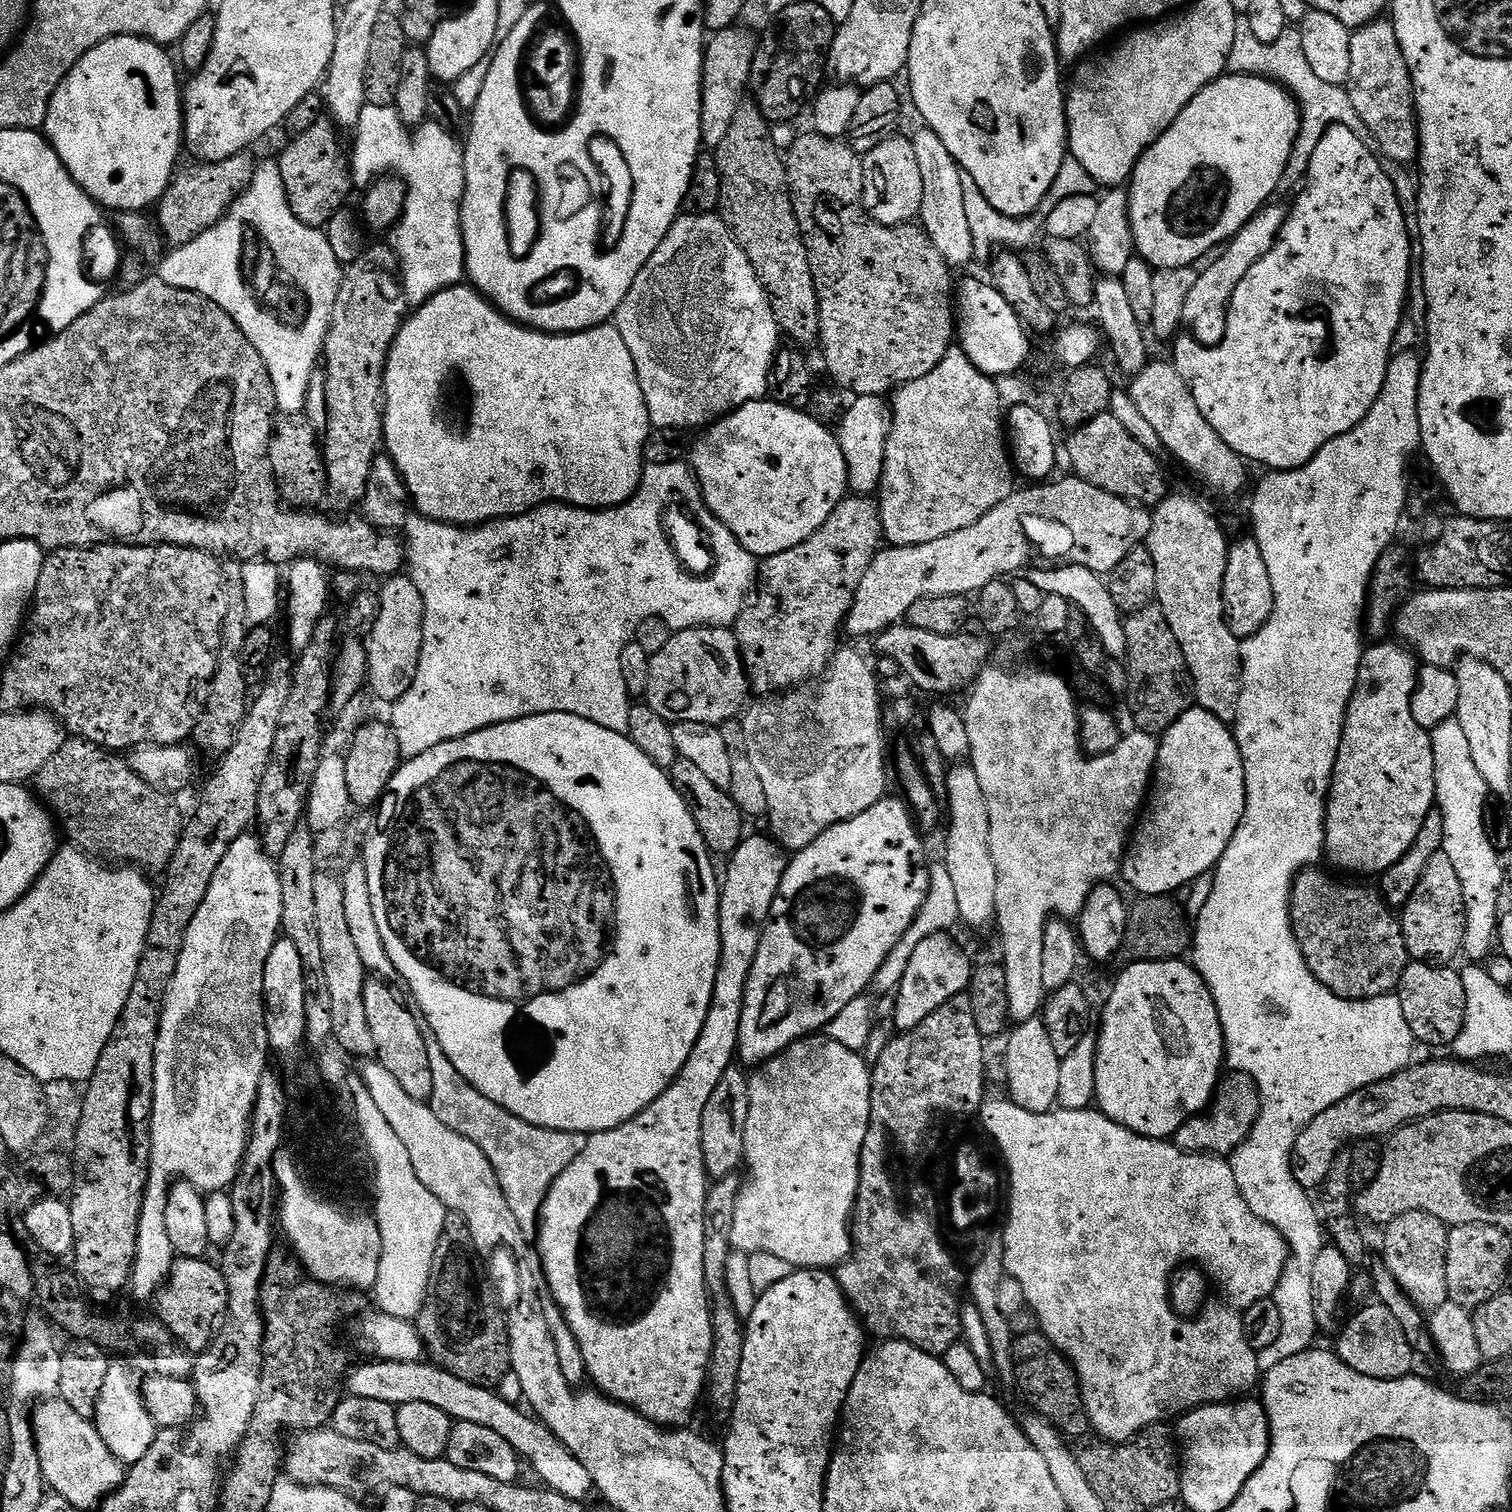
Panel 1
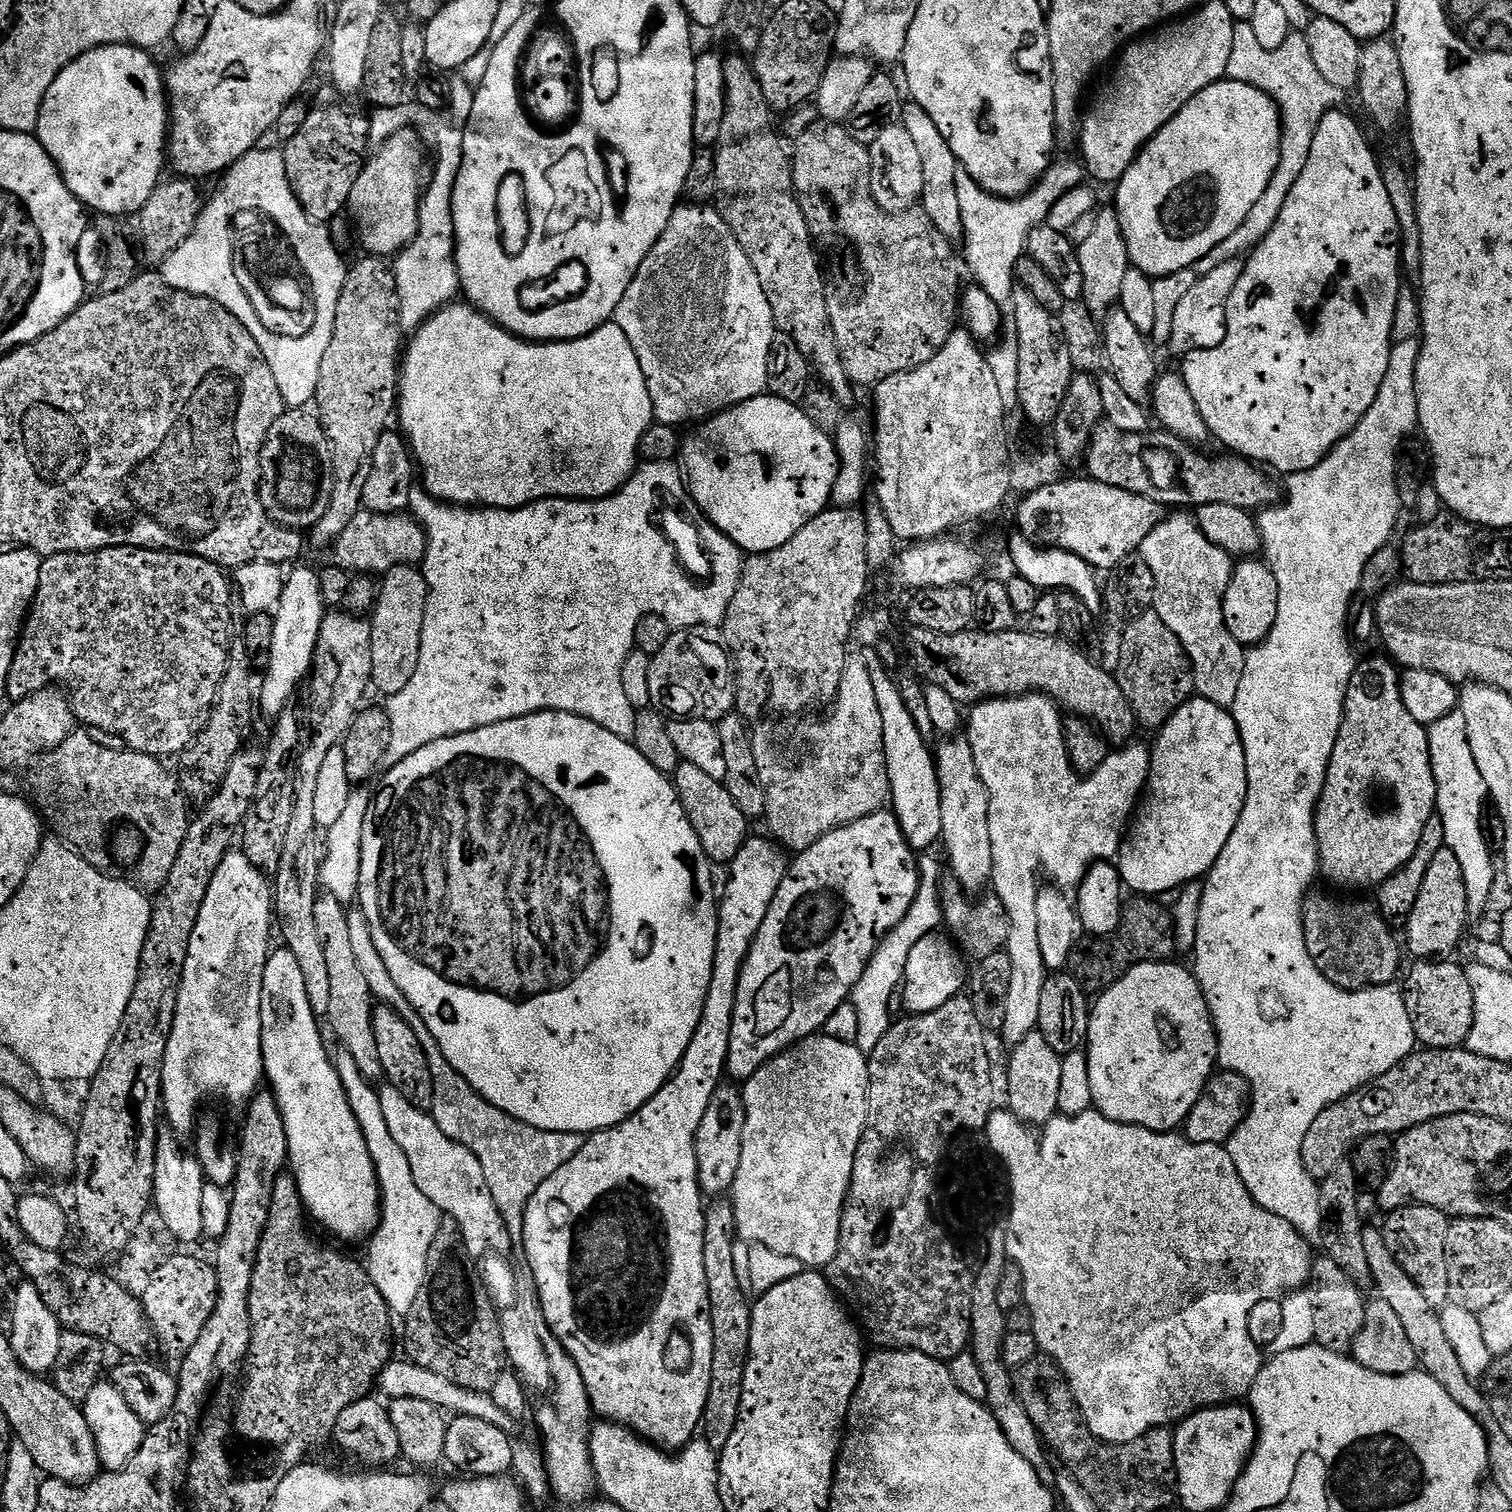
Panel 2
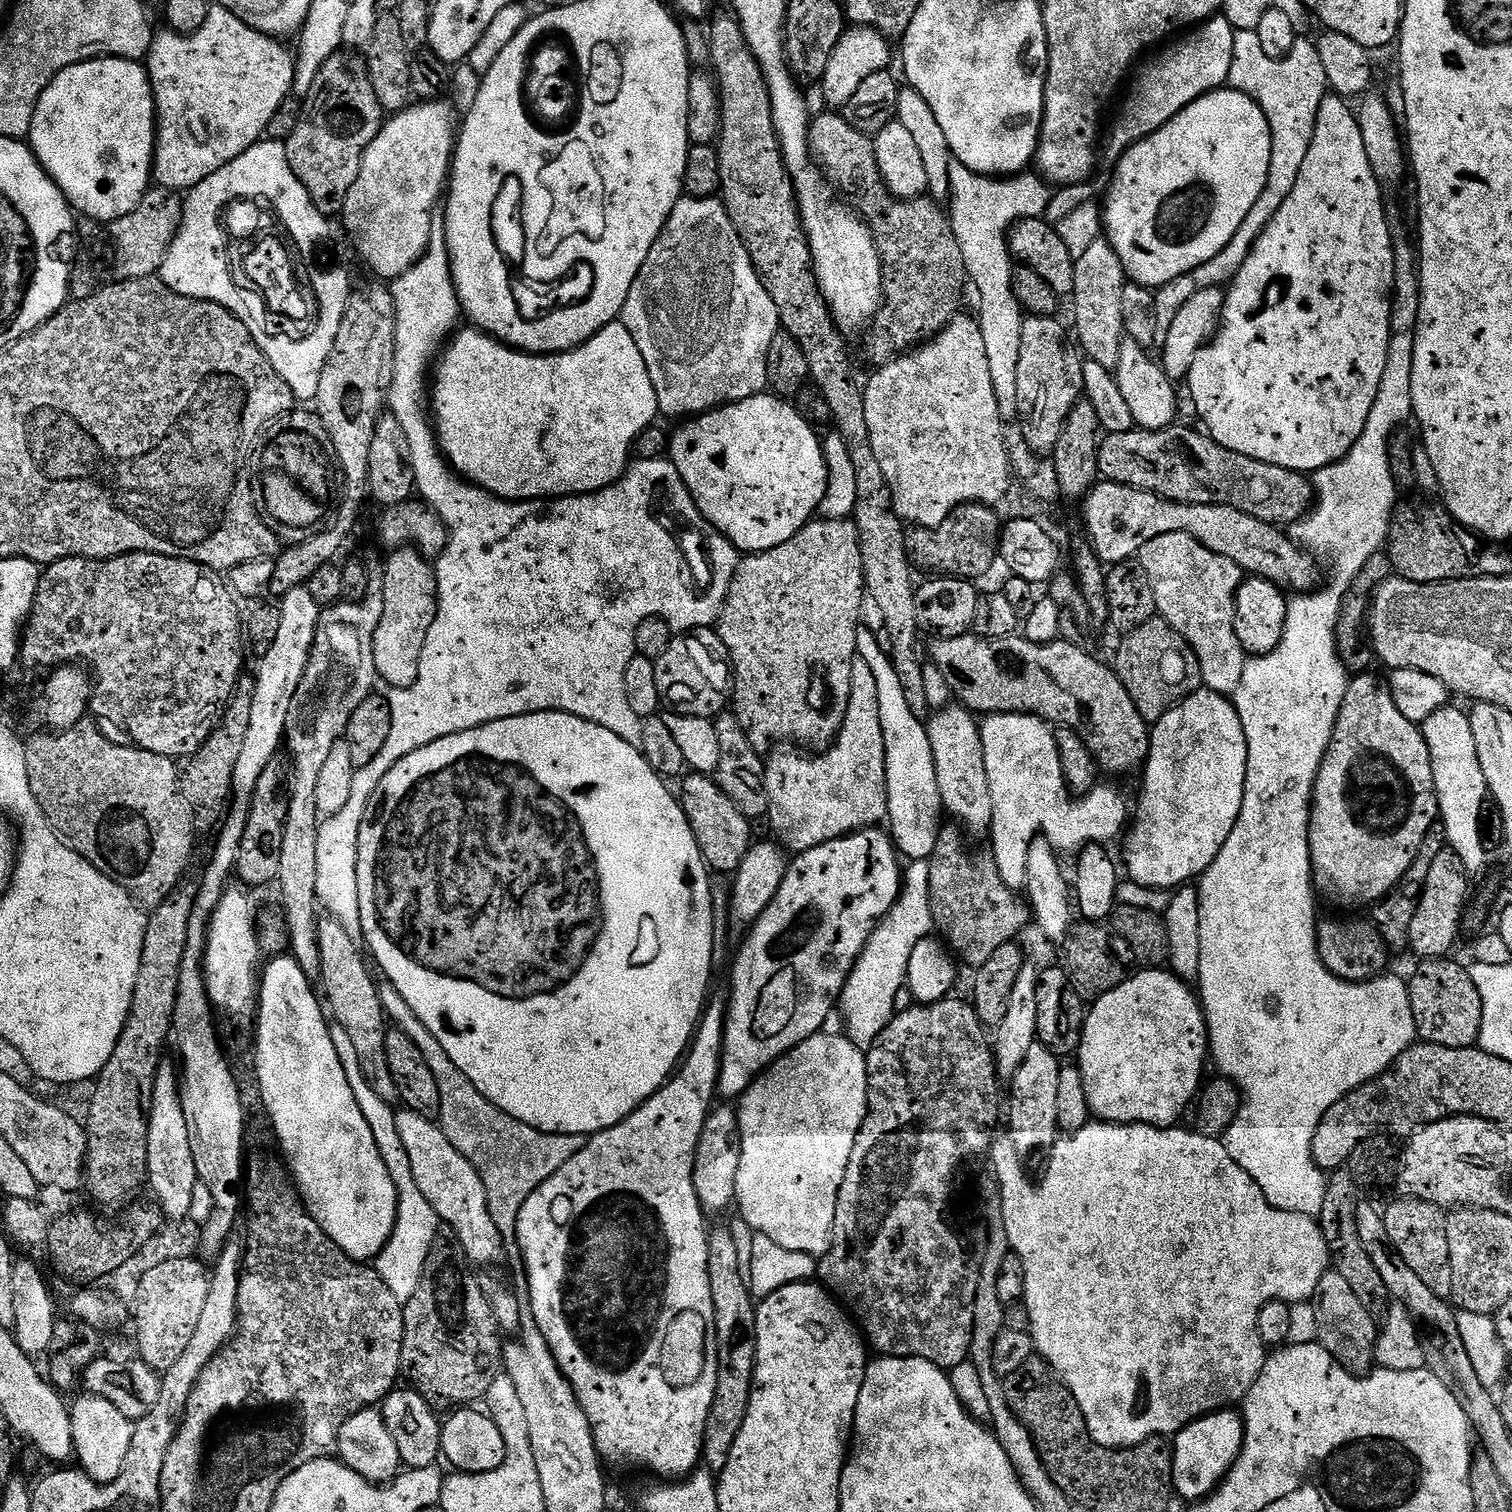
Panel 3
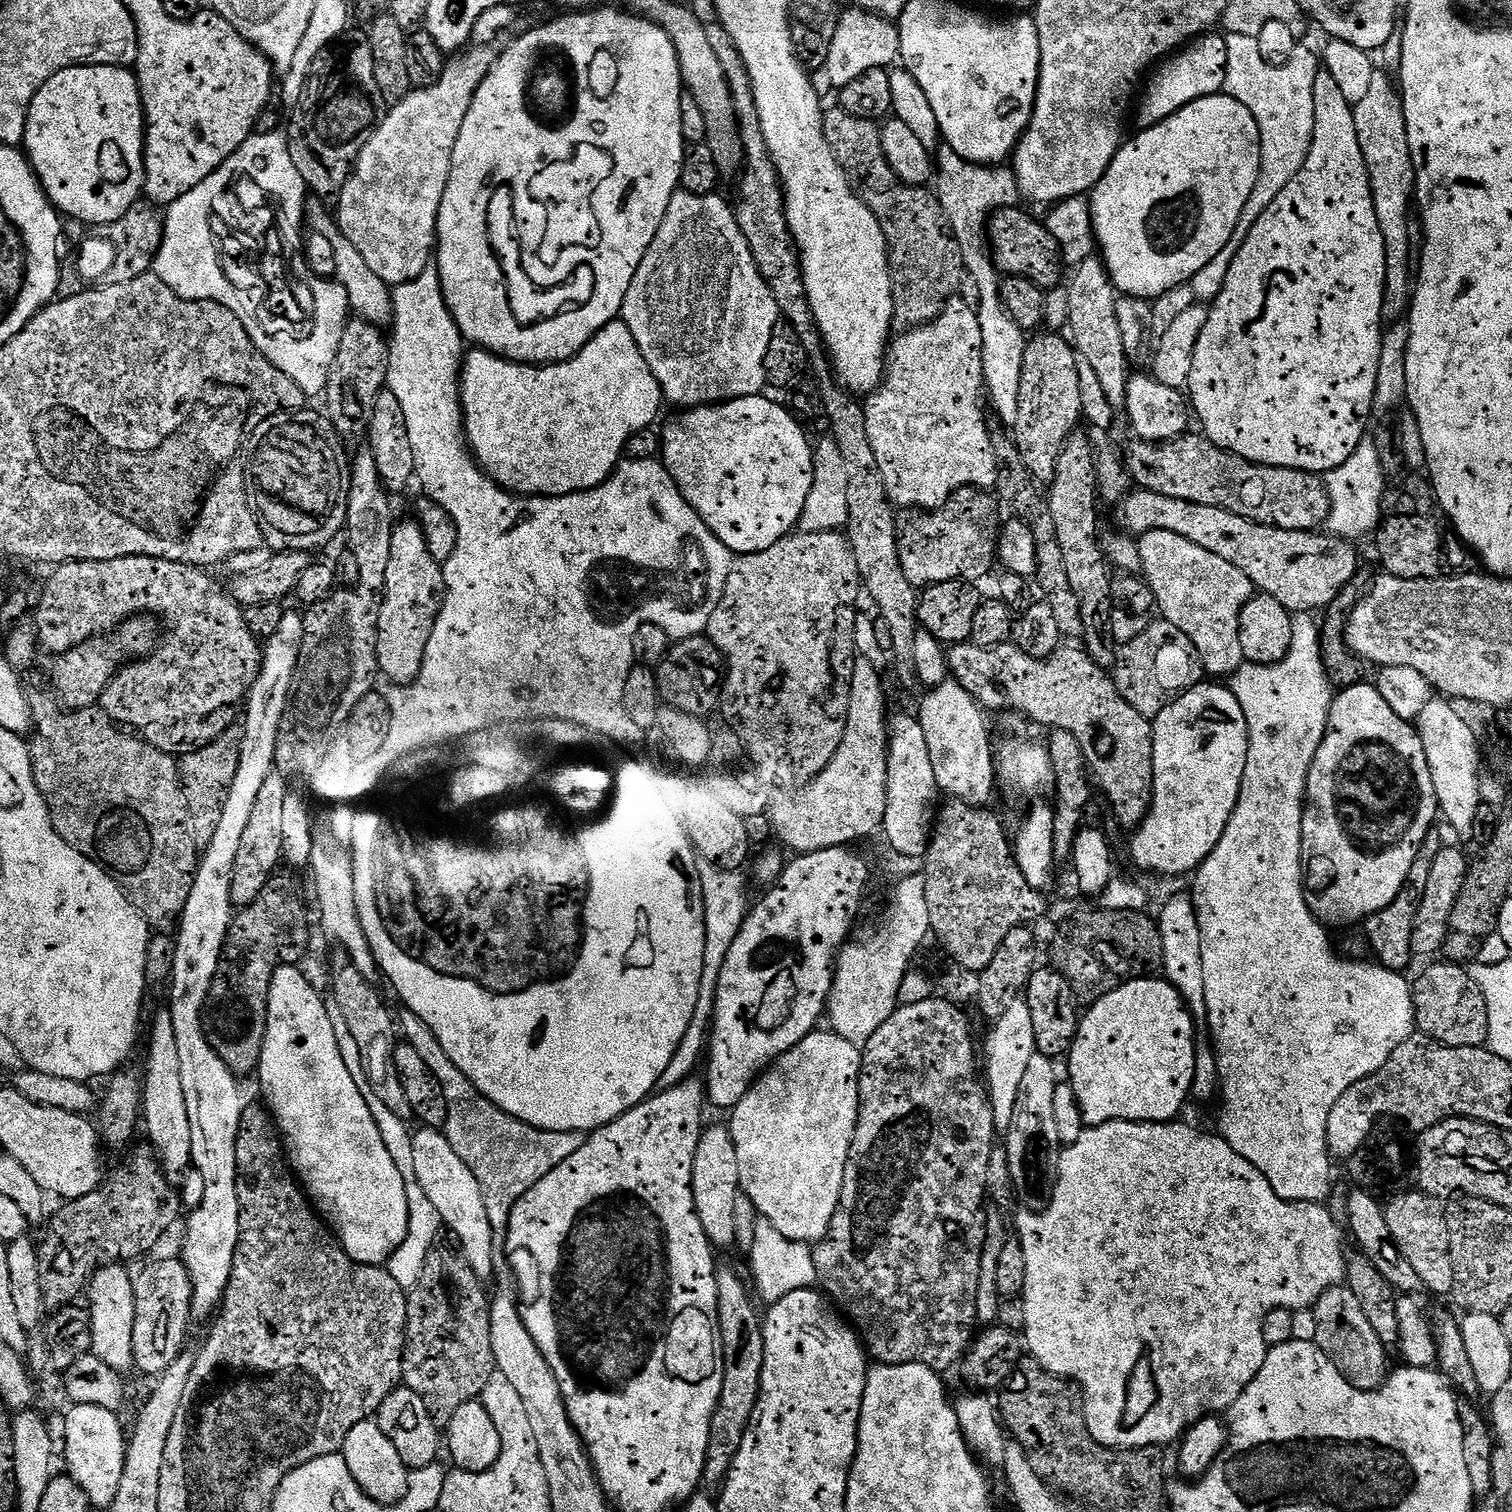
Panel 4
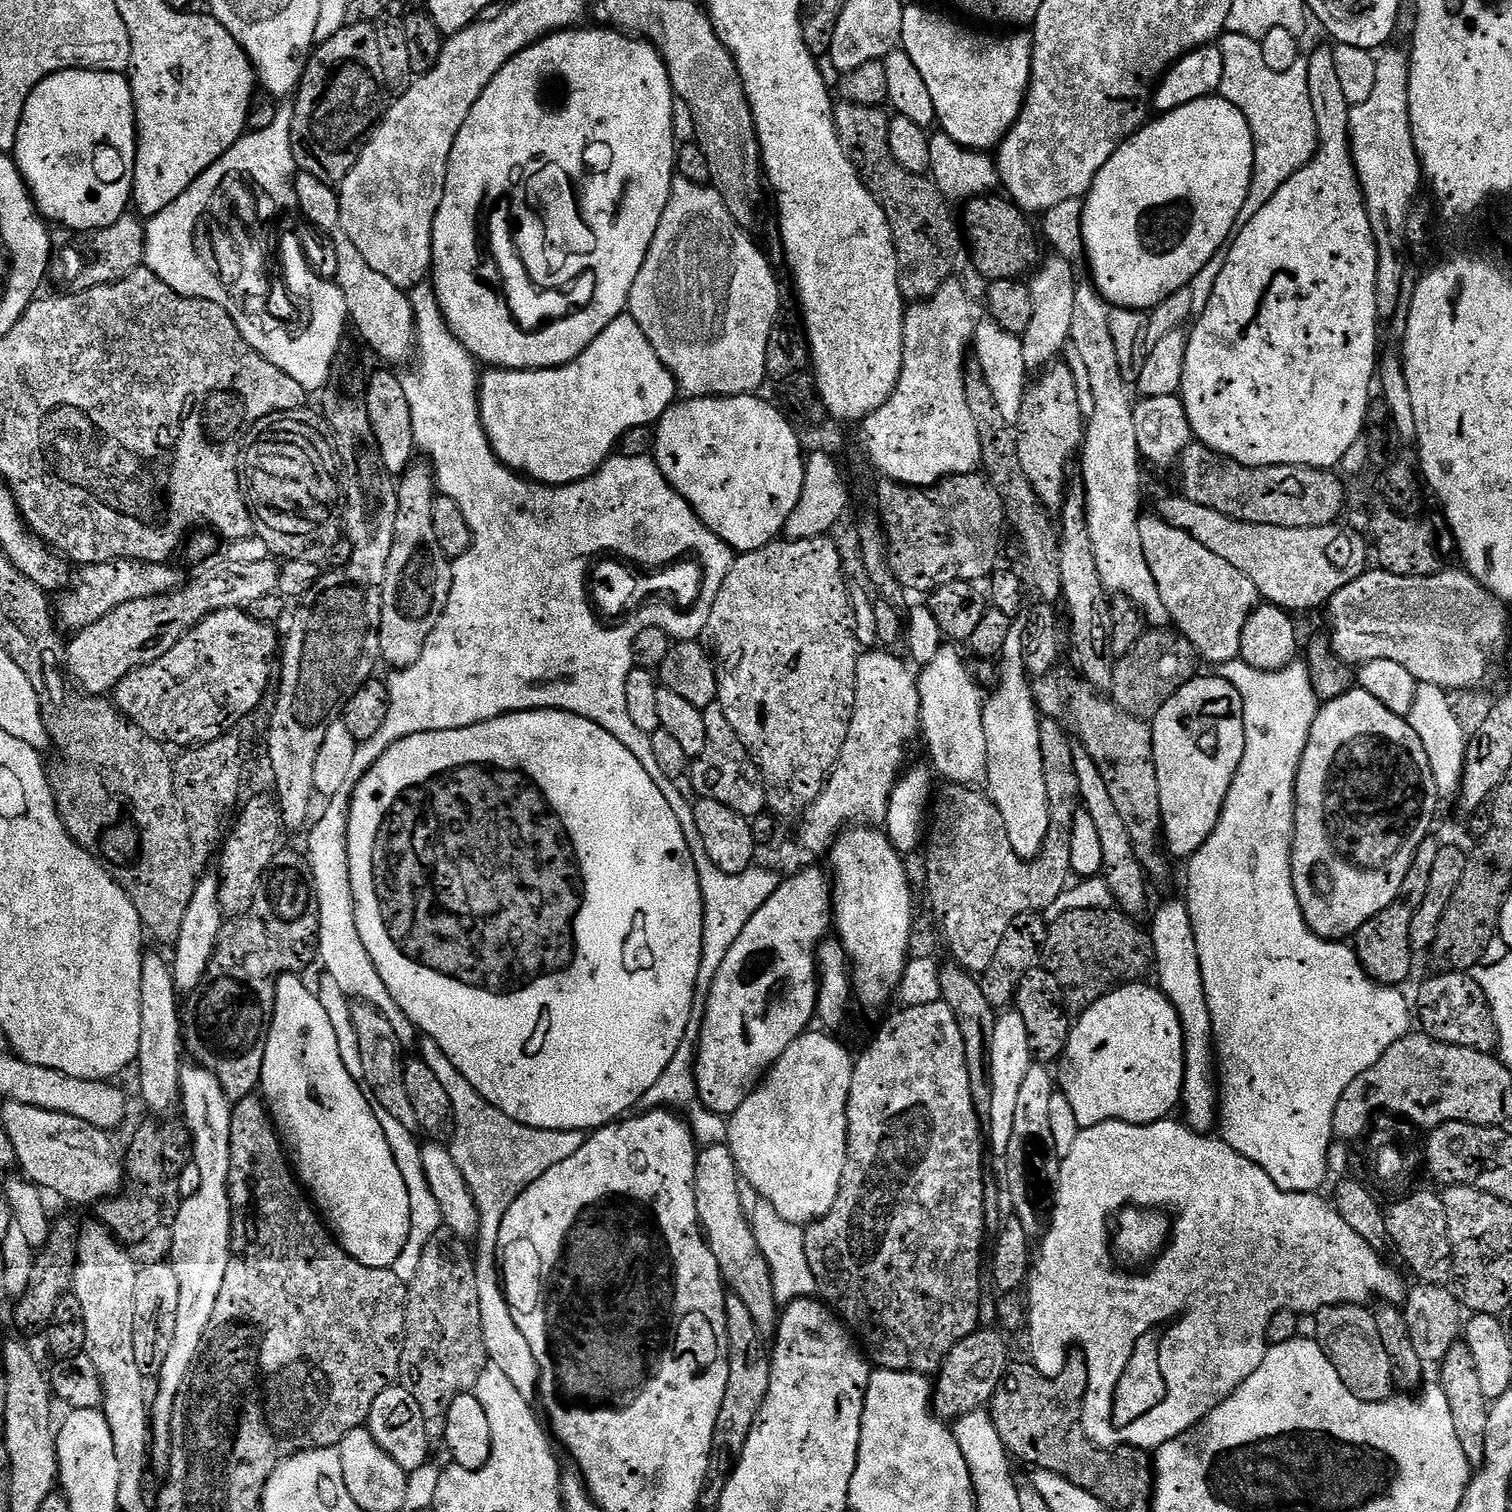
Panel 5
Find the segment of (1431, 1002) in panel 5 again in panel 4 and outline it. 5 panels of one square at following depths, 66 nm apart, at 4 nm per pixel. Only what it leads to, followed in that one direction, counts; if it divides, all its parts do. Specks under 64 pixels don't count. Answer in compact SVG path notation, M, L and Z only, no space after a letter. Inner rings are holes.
M1456 962L1432 964L1412 984L1416 1028L1430 1038L1459 1048L1479 1048L1488 1039L1486 998L1471 971Z

